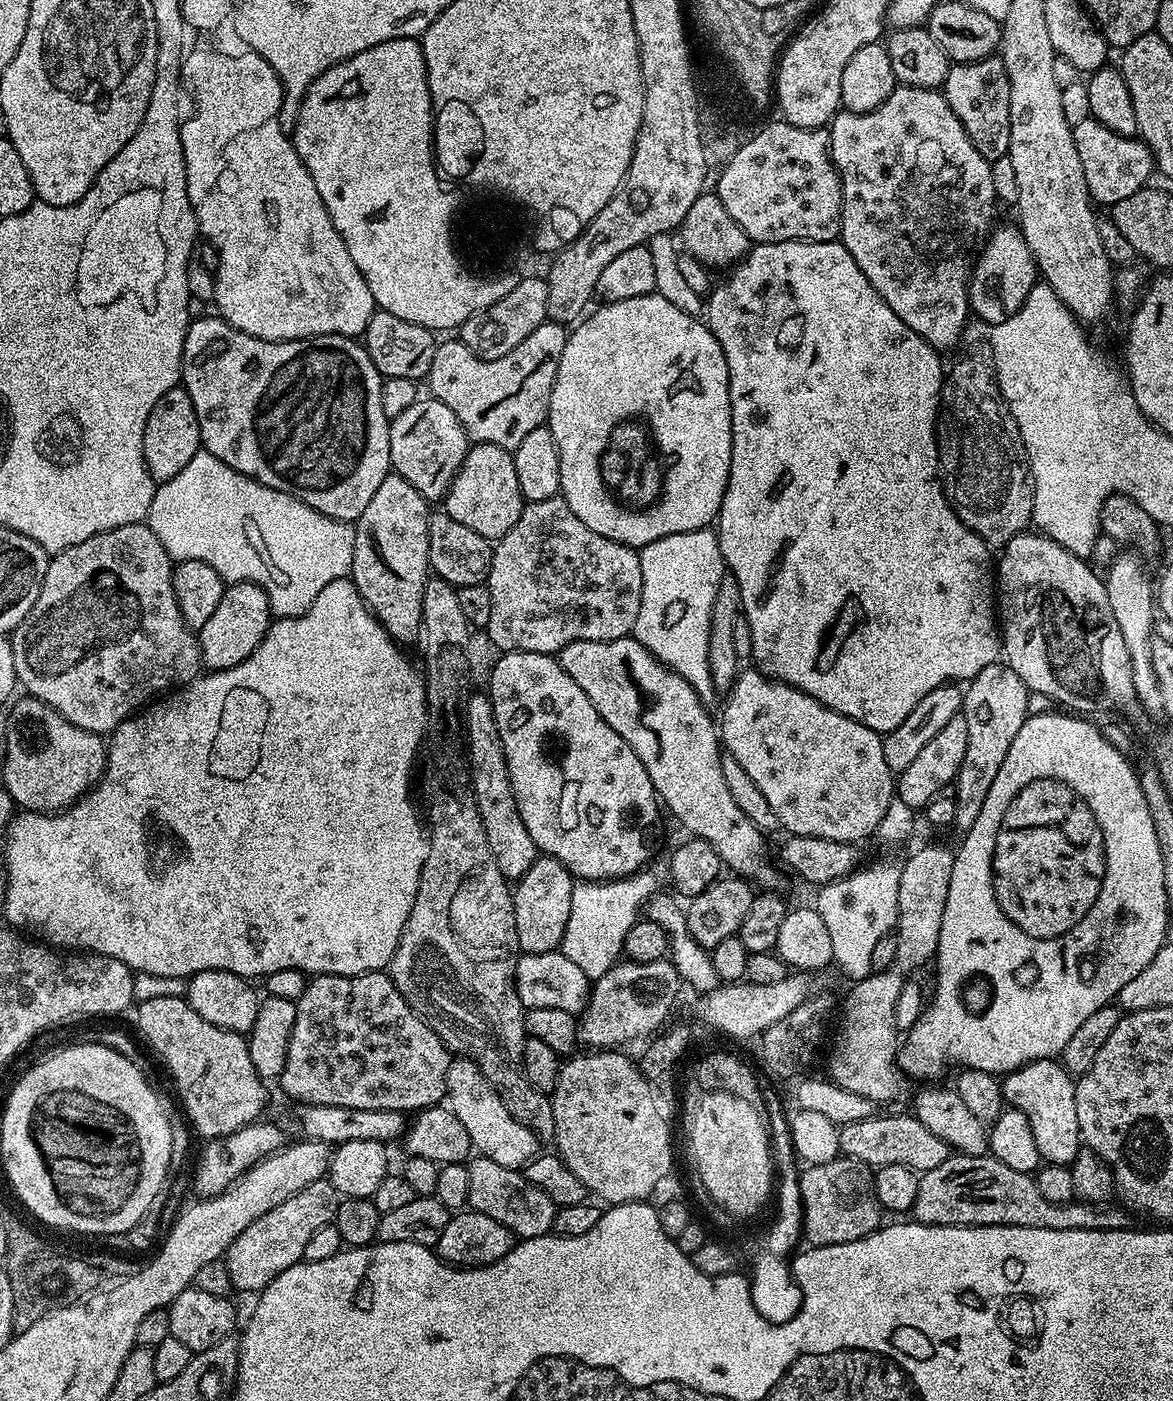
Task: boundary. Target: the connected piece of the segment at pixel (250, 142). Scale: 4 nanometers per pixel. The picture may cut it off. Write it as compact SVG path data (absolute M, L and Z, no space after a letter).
M278 122L274 126L259 128L258 132L252 132L252 136L244 136L241 140L236 140L235 146L232 147L232 156L228 156L228 168L224 171L224 180L220 180L216 196L212 196L212 200L208 200L208 204L204 204L204 208L200 208L200 218L196 221L196 226L199 235L207 243L216 247L214 305L216 304L217 309L215 308L215 311L221 320L225 320L230 326L234 326L254 338L263 340L310 340L313 336L356 338L363 334L372 313L377 311L374 294L370 294L370 286L366 286L366 278L362 278L362 270L358 270L358 266L354 266L354 258L350 258L350 250L346 250L346 242L342 242L342 238L322 202L322 194L318 194L318 186L314 186L314 178L310 178L302 158L298 158L296 147L292 145L291 135L284 132Z

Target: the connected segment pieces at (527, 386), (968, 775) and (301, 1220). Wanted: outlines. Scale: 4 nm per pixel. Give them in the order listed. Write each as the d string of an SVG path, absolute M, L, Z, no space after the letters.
M545 322L530 338L518 342L510 354L493 360L478 358L459 338L437 343L426 377L426 385L432 391L429 393L454 410L458 422L475 443L515 450L526 434L545 427L550 394L568 334L565 325Z
M1004 662L983 668L977 676L967 681L963 694L962 715L966 718L966 758L962 758L962 766L954 781L956 798L954 828L957 828L957 833L960 834L968 832L970 826L978 822L978 814L982 814L982 805L986 803L986 794L990 794L990 786L994 786L994 778L998 778L998 770L1010 750L1010 742L1014 742L1018 730L1022 730L1030 715L1028 687Z
M325 1178L310 1182L310 1186L286 1198L286 1202L274 1206L274 1210L250 1222L250 1226L246 1226L246 1230L242 1230L238 1238L234 1238L234 1242L222 1257L233 1289L237 1293L259 1293L271 1280L278 1278L282 1270L301 1263L304 1260L306 1242L310 1242L311 1236L322 1230L322 1226L335 1221L341 1199L340 1193L336 1192L332 1183Z

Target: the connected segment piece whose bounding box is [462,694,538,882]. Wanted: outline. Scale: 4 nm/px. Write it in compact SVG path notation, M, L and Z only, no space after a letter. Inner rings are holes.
M472 694L467 697L462 724L466 729L466 755L470 761L472 789L478 802L482 826L486 830L486 842L490 842L490 854L494 854L498 870L505 880L518 881L526 870L530 870L530 866L534 866L538 849L534 838L530 838L530 830L526 830L526 822L522 822L522 814L518 814L502 738L494 722L494 706L487 695Z

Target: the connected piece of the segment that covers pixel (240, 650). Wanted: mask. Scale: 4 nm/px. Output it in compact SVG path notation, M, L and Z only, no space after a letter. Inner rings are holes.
M245 580L229 583L222 594L222 602L218 602L218 607L214 614L210 614L206 626L198 630L203 667L208 670L233 668L250 658L250 654L254 654L254 650L267 634L273 619L270 602L257 584Z

